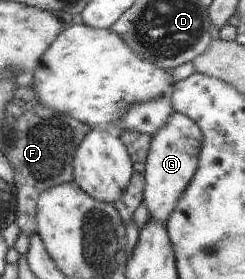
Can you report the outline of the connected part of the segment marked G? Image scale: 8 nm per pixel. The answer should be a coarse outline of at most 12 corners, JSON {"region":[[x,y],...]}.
{"region":[[174,112],[151,137],[149,217],[166,223],[198,167],[202,131]]}

